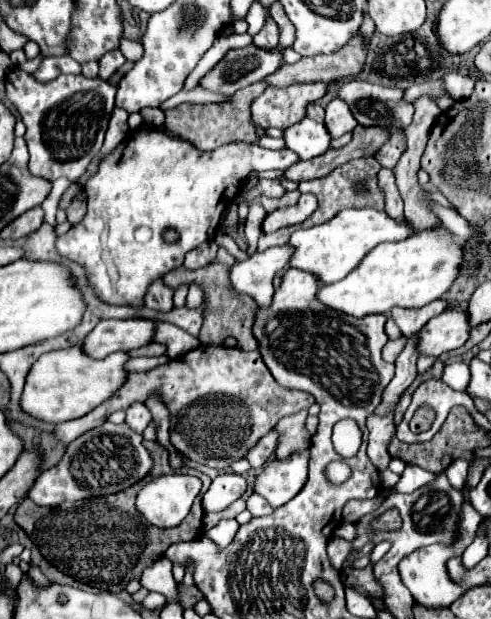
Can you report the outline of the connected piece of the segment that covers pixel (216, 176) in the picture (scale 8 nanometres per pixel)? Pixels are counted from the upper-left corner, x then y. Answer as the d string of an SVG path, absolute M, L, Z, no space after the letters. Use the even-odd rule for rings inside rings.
M159 131L151 133L131 133L115 153L107 155L101 165L99 173L87 181L87 195L89 195L89 209L85 219L79 225L73 225L65 235L57 239L57 251L71 261L81 263L87 273L89 281L95 287L101 301L111 305L143 305L143 293L147 285L155 281L155 277L163 277L175 267L183 265L183 257L187 251L195 249L203 241L209 241L215 235L215 229L221 221L223 211L227 205L239 195L241 183L247 179L251 171L267 171L267 169L281 169L287 171L299 157L289 151L269 151L259 147L257 143L231 143L223 145L213 151L199 151L193 143L175 141ZM173 227L179 233L177 243L163 241L163 229Z

